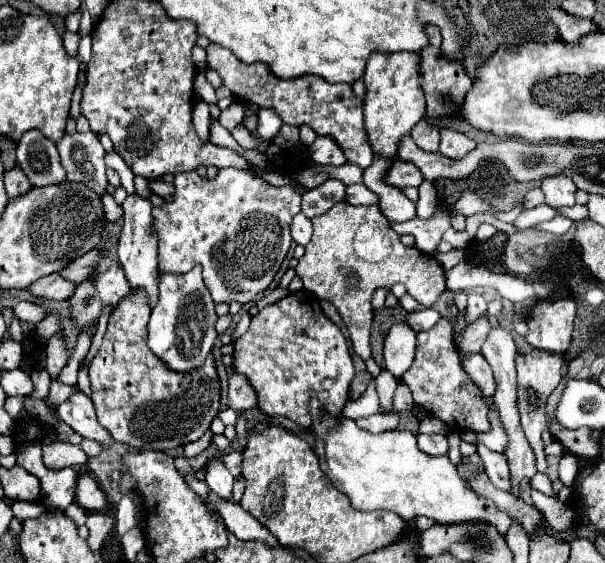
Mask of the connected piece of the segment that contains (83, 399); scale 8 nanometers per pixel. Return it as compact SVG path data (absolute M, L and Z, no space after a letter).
M81 390L67 398L63 404L59 404L55 410L59 412L59 420L79 432L83 438L97 440L105 448L113 444L111 434L97 422L93 402Z

